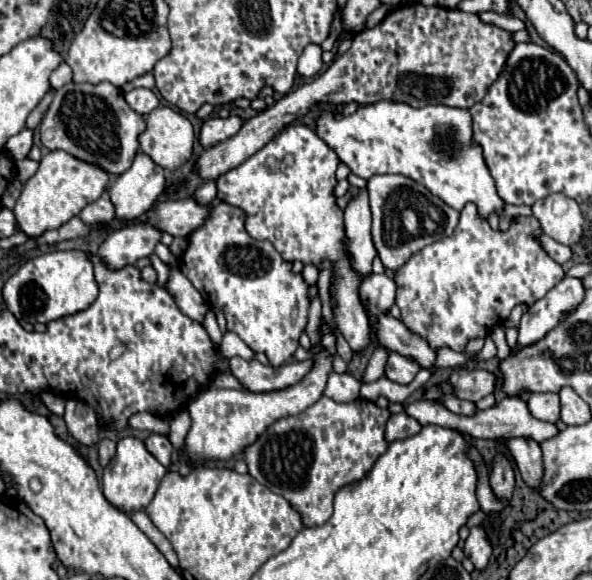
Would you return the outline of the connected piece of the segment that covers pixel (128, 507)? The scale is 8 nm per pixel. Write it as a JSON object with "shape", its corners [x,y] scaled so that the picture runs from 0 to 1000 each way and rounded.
{"shape":[[[211,752],[198,762],[198,779],[188,790],[184,803],[177,807],[174,852],[194,876],[201,876],[215,886],[225,879],[242,879],[258,862],[279,814],[282,814],[282,807],[248,776],[248,769],[238,755]]]}

